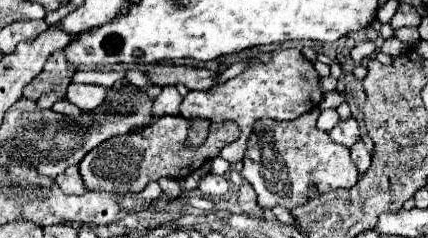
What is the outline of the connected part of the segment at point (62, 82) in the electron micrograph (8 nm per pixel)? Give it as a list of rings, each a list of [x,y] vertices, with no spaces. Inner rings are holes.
[[[57,50],[49,60],[47,66],[43,68],[43,72],[39,74],[39,78],[33,78],[25,90],[23,96],[37,100],[41,94],[45,92],[57,92],[59,96],[65,96],[67,86],[71,84],[71,76],[75,74],[75,66],[69,64],[63,56],[63,50]]]

